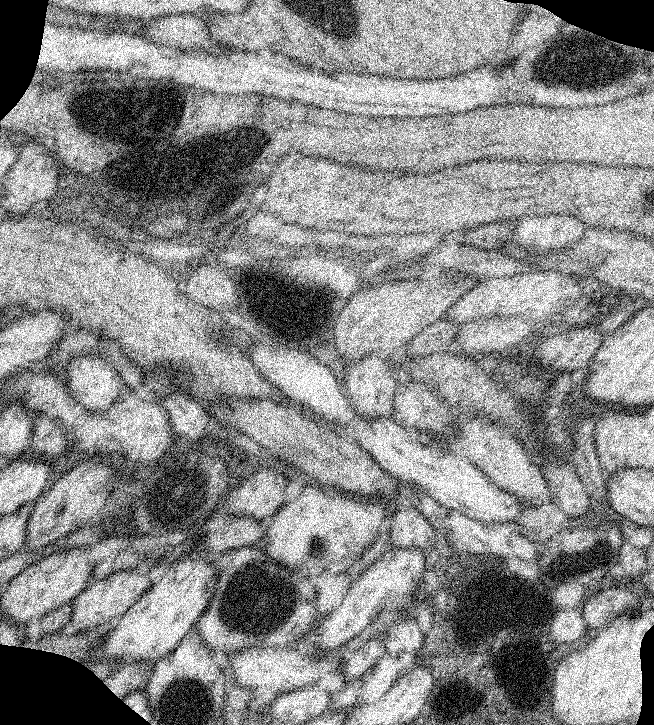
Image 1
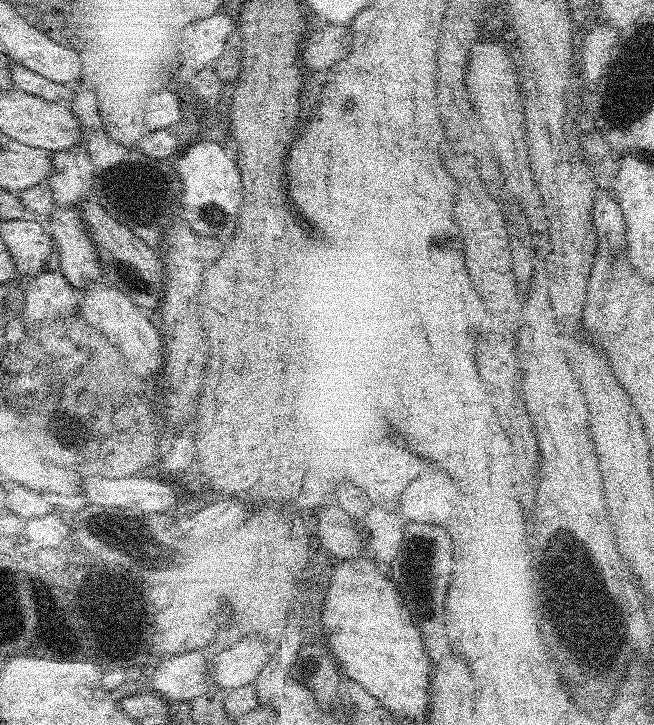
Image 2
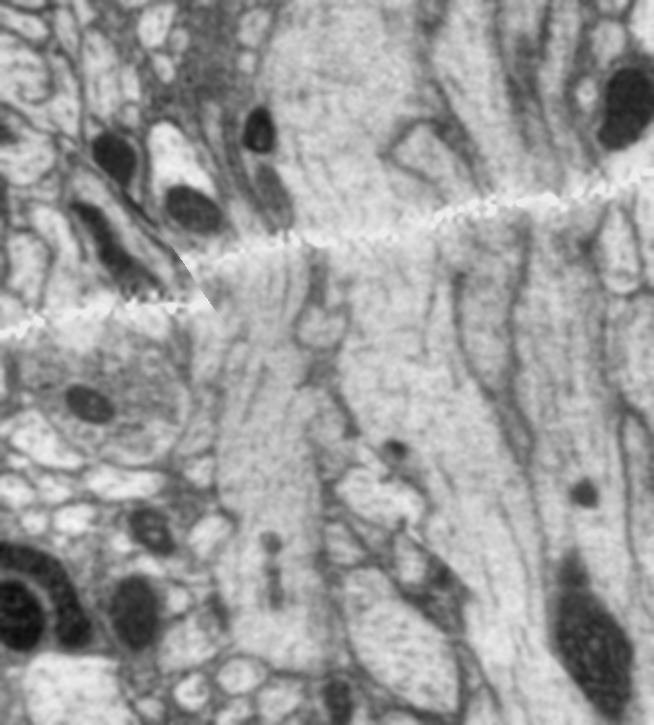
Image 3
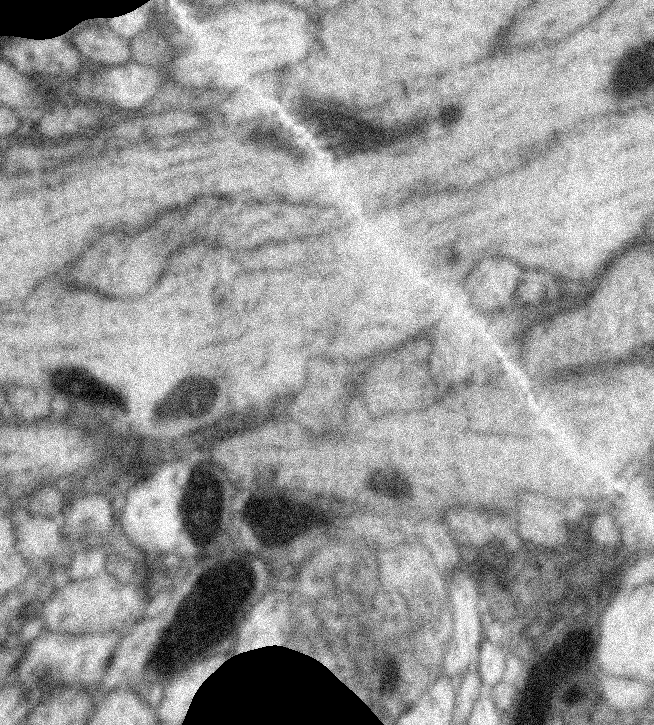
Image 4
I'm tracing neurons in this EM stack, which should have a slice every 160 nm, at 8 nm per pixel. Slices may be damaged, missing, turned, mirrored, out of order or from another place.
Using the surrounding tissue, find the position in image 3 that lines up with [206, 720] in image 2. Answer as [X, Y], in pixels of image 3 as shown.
[215, 717]

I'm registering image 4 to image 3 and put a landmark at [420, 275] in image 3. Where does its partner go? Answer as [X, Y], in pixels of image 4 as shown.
[256, 268]

